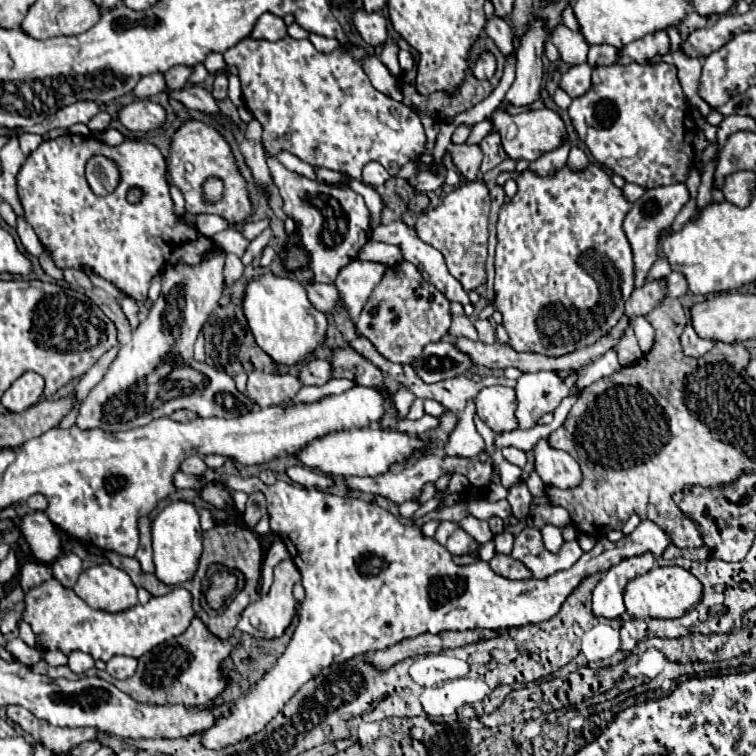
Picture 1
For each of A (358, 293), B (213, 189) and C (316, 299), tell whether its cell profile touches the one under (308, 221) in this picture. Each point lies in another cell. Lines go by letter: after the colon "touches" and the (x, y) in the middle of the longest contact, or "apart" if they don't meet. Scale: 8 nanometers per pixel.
A: touches (343, 267)
B: apart
C: touches (323, 282)

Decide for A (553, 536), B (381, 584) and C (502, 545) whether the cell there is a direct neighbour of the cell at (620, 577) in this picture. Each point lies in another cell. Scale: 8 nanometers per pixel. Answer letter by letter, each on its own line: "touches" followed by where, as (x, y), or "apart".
A: apart
B: touches (628, 558)
C: apart

